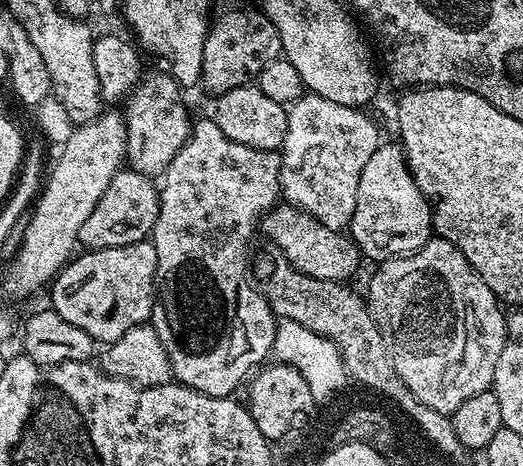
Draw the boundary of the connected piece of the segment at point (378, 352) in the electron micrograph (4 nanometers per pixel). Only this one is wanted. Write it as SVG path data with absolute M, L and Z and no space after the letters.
M282 259L271 263L270 275L261 282L261 292L270 303L271 312L276 318L301 323L301 327L308 327L309 331L340 344L343 356L346 357L347 365L354 376L386 390L386 393L390 393L400 405L415 415L419 424L431 421L431 417L436 417L439 413L433 411L433 407L425 407L425 403L421 403L413 395L413 391L409 391L409 387L401 383L385 351L385 343L381 339L380 331L377 330L376 321L366 300L349 288L351 287L344 282L314 279L313 276L297 271L289 262Z

